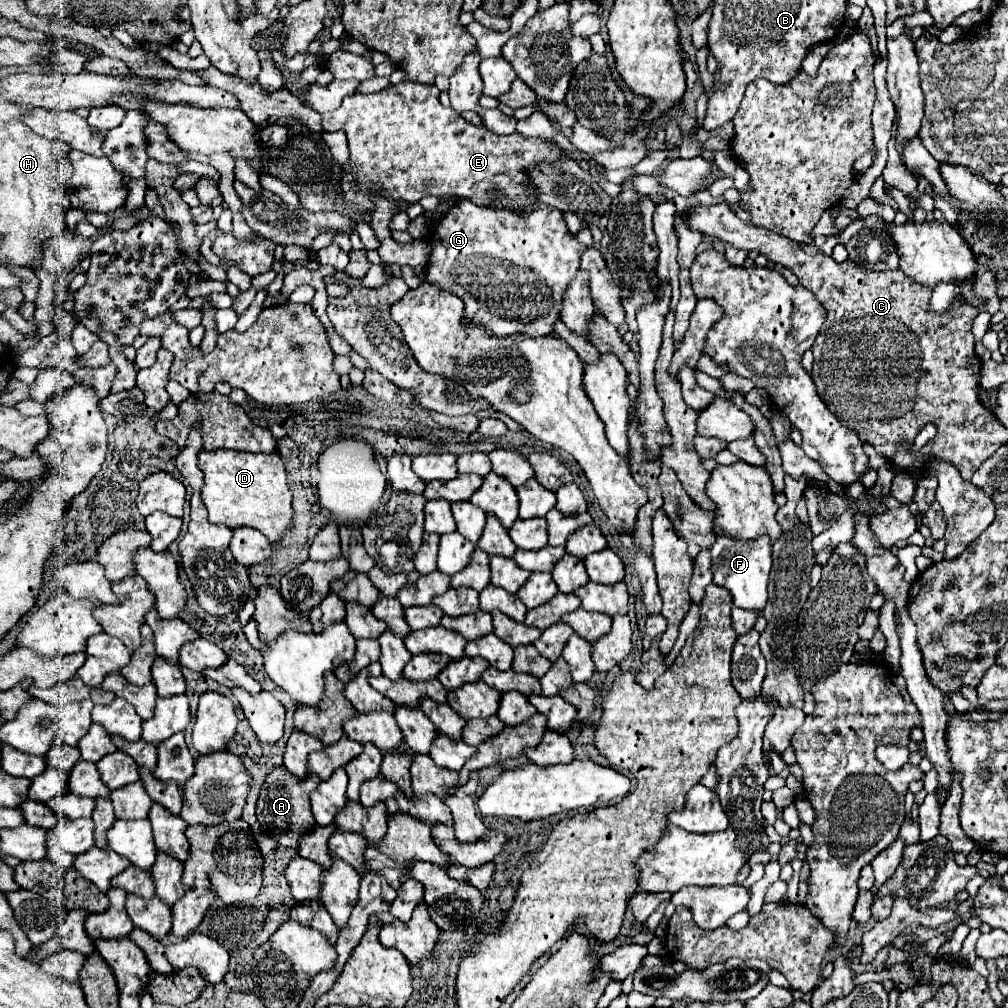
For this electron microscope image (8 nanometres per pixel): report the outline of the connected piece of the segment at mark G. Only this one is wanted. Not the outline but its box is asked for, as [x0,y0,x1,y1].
[427,200,585,338]

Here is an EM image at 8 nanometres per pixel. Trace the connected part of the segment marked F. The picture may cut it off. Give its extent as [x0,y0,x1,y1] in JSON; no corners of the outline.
[711,536,771,612]

